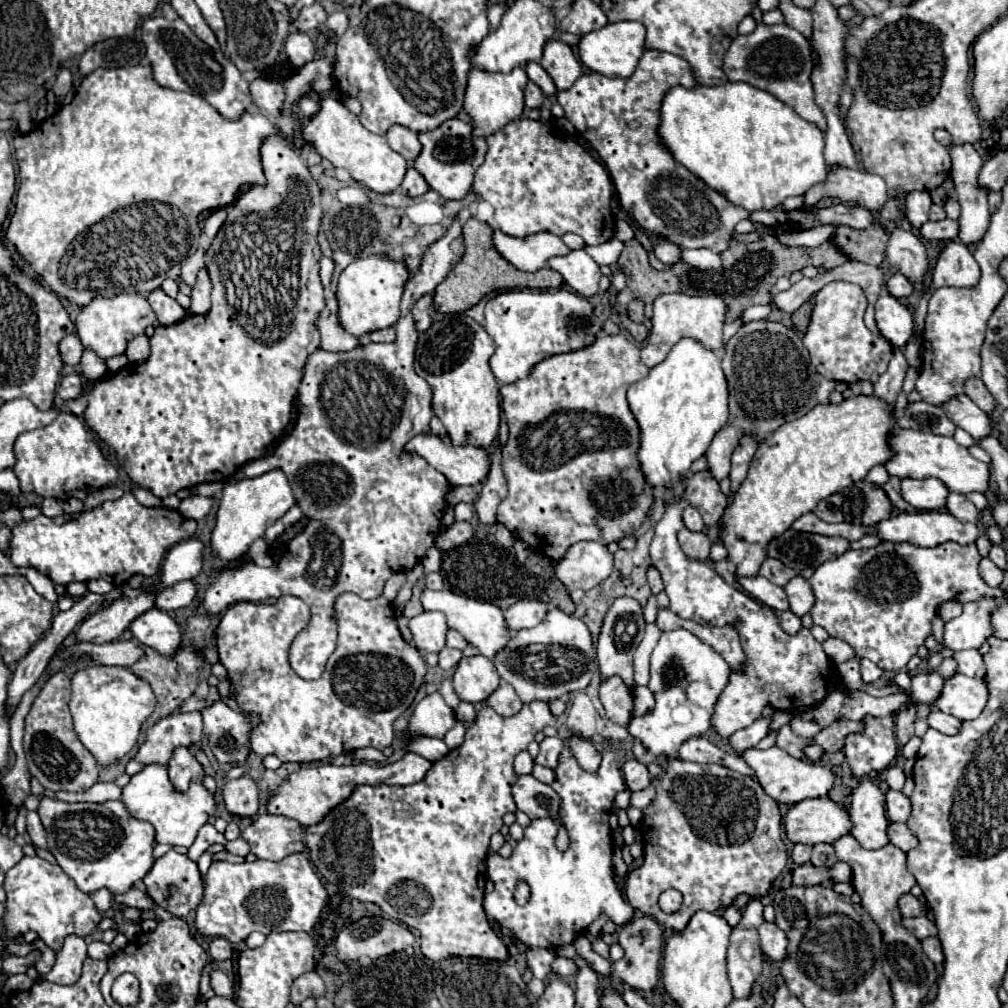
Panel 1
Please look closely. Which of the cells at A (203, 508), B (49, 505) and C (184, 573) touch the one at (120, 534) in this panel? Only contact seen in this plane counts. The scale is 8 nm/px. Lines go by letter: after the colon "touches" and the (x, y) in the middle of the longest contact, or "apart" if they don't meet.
A: touches (187, 516)
B: touches (47, 516)
C: touches (170, 548)

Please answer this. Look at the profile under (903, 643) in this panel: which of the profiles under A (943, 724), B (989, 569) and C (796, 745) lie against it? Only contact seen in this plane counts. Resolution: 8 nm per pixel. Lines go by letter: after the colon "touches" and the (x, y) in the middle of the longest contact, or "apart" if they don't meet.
A: apart
B: touches (982, 578)
C: apart

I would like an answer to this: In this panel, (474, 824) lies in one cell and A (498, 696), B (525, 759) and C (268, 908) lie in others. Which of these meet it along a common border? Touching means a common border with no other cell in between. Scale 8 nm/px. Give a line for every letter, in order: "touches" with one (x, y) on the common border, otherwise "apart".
A: touches (501, 714)
B: touches (513, 762)
C: touches (315, 870)

